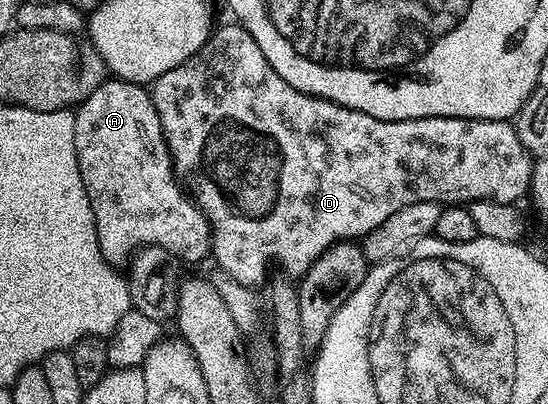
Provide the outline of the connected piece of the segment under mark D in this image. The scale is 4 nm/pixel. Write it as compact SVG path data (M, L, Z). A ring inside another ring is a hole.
M229 21L225 27L217 26L212 34L204 42L203 47L197 47L193 55L189 55L186 61L182 61L182 65L178 65L174 69L164 71L162 77L158 77L156 82L151 84L150 94L152 97L152 104L160 118L160 129L164 133L164 144L168 147L168 152L172 158L172 170L178 176L179 182L182 184L185 192L190 196L193 203L199 207L201 213L208 218L208 224L212 226L212 250L210 252L211 258L216 258L216 263L220 266L219 270L223 274L234 277L234 281L238 281L247 287L259 288L260 282L269 278L268 266L271 263L280 263L279 269L285 276L299 277L305 275L310 269L310 265L314 265L314 261L318 257L322 257L322 253L326 253L326 249L333 247L335 243L342 243L345 241L360 241L365 235L370 234L374 229L378 229L378 225L382 225L382 221L386 221L386 217L390 217L394 213L398 213L398 209L406 209L406 205L414 205L418 201L430 201L431 203L438 203L441 205L471 205L477 203L479 199L493 199L496 203L510 203L515 204L516 199L520 199L529 194L532 185L532 157L528 154L528 150L522 145L522 141L518 137L515 126L511 122L503 119L455 119L454 117L430 117L429 119L407 119L406 121L382 121L378 117L370 117L370 113L358 113L349 107L343 107L337 103L331 103L328 99L320 99L316 95L307 95L298 89L294 89L282 79L278 77L278 73L274 71L270 65L270 61L266 59L266 53L262 53L262 49L258 47L258 41L254 41L254 37L250 35L248 30L241 27L235 21Z

